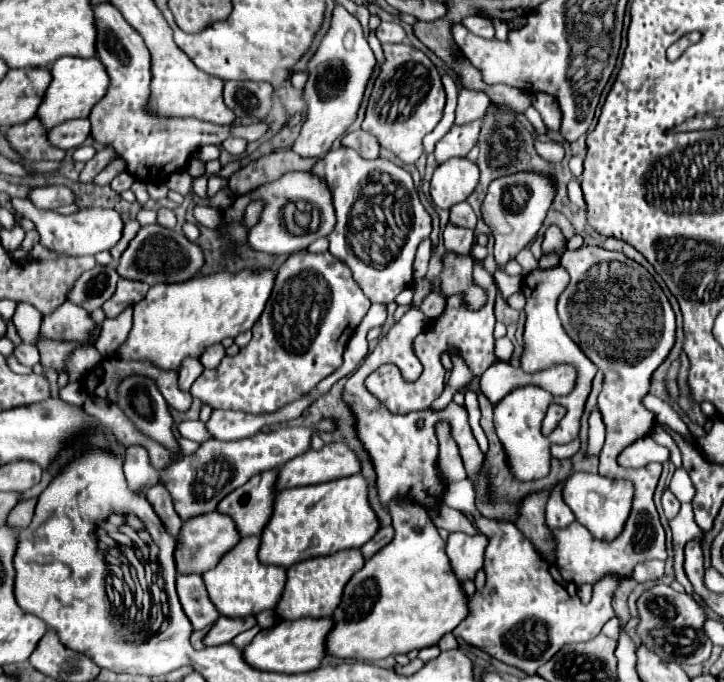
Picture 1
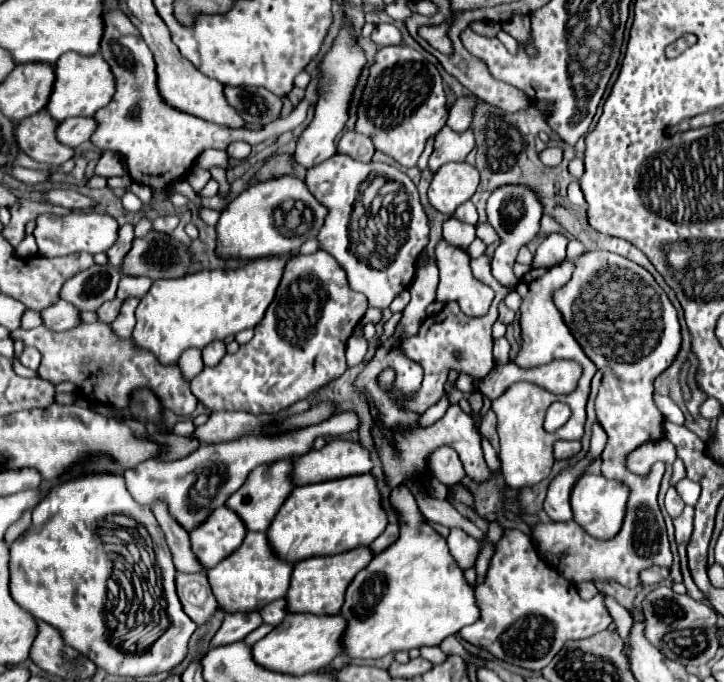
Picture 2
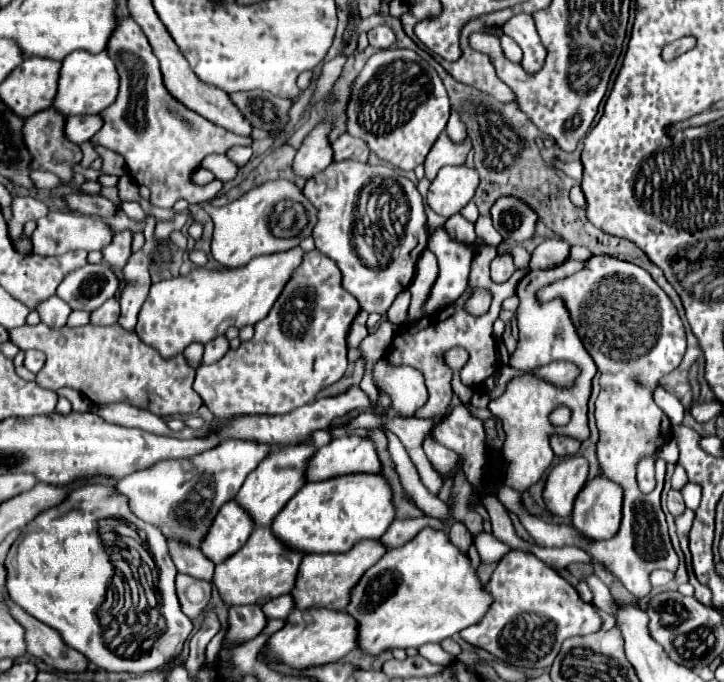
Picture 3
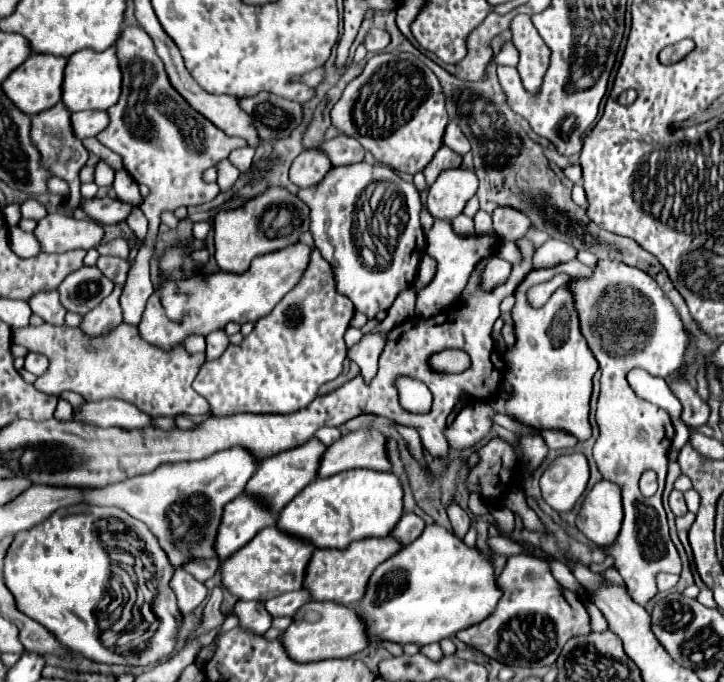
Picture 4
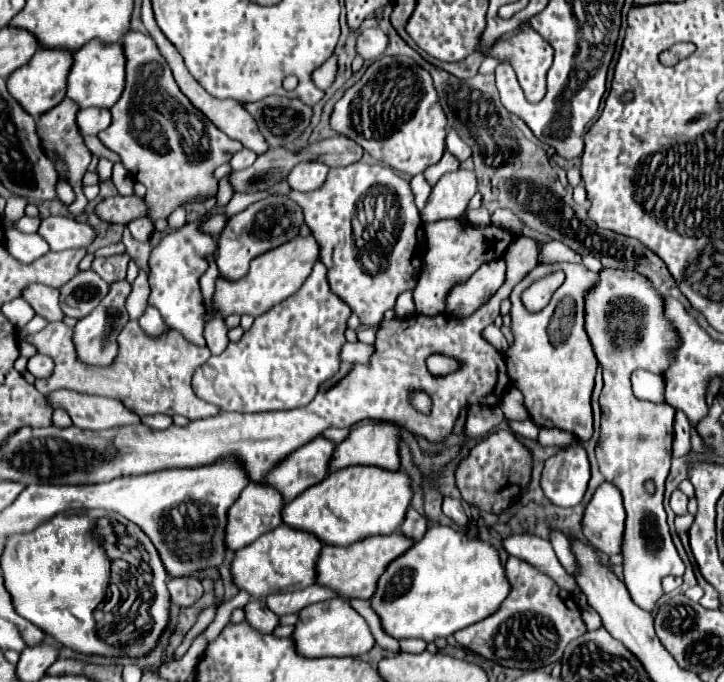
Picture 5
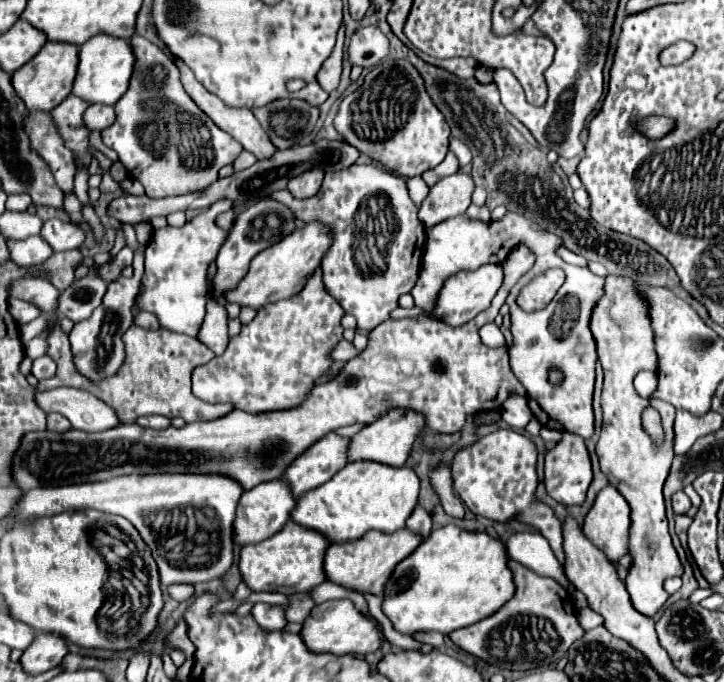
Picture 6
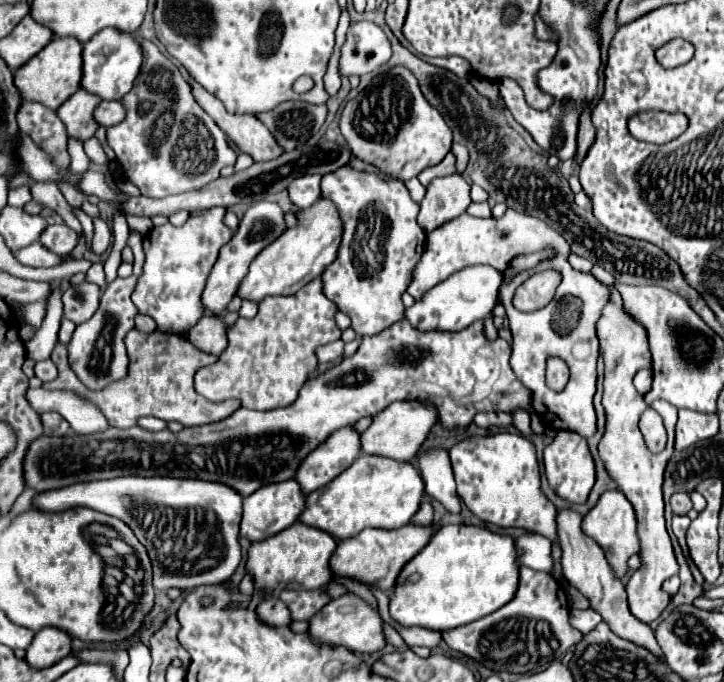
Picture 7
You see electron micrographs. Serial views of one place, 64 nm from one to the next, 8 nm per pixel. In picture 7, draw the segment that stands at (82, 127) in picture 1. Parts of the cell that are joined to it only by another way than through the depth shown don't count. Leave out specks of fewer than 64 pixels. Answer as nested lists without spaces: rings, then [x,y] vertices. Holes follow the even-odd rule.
[[[104,100],[104,102],[100,102],[100,106],[96,108],[94,116],[96,116],[96,120],[98,120],[100,126],[106,126],[106,128],[108,128],[108,126],[114,126],[114,124],[118,124],[120,120],[124,120],[126,110],[124,110],[122,102],[118,102],[118,100]]]

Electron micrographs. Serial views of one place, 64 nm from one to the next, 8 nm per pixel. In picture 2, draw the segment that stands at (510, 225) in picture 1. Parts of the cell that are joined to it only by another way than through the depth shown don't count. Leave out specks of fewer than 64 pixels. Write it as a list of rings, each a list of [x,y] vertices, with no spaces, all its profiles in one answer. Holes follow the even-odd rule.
[[[508,186],[508,188],[498,188],[488,200],[488,222],[494,226],[498,234],[502,234],[502,242],[498,244],[492,260],[492,276],[500,280],[504,286],[514,286],[516,276],[512,272],[516,252],[520,250],[526,240],[520,234],[528,234],[528,242],[536,238],[540,230],[540,218],[542,218],[542,204],[536,200],[536,194],[530,188],[518,188],[518,186]]]

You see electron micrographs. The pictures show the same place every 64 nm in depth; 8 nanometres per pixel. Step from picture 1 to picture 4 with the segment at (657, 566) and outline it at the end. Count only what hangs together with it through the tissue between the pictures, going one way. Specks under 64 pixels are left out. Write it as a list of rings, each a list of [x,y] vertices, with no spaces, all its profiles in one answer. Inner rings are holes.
[[[660,574],[658,576],[658,590],[660,592],[672,590],[676,584],[678,584],[678,576],[674,576],[674,574]]]

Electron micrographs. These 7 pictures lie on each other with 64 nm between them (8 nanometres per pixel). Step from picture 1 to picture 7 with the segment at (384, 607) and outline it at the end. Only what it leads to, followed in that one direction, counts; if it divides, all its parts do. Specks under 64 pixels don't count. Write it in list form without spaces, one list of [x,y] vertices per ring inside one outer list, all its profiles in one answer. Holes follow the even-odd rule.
[[[472,524],[442,526],[428,546],[400,572],[394,596],[390,598],[390,616],[402,626],[422,626],[440,632],[474,622],[514,598],[518,568],[518,552],[512,536]]]

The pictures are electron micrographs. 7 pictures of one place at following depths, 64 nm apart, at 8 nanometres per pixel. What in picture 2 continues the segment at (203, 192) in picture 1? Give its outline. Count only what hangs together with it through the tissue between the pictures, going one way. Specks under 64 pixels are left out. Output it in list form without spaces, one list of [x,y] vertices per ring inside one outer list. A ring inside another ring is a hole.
[[[195,167],[192,169],[192,171],[187,176],[188,182],[193,188],[193,190],[197,193],[202,188],[205,187],[205,185],[208,183],[208,181],[211,178],[211,174],[208,170]]]

